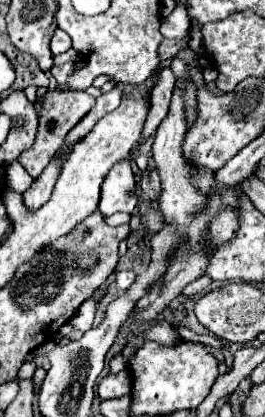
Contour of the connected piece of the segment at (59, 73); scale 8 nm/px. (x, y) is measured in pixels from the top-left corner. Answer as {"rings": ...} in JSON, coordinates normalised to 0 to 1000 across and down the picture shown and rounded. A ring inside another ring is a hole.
{"rings":[[[249,149],[249,153],[234,153],[234,158],[204,158],[204,163],[189,168],[189,177],[211,187],[219,206],[242,206],[249,187],[257,187],[272,173],[279,173],[279,149]]]}

